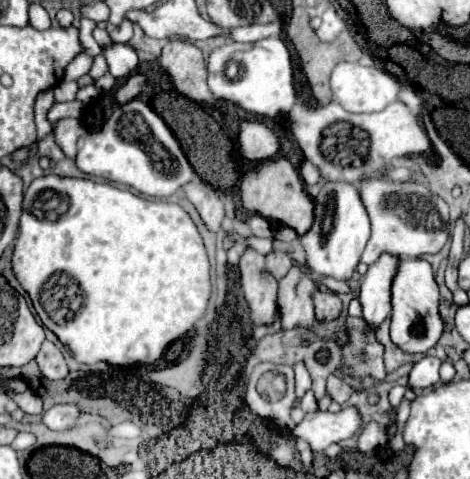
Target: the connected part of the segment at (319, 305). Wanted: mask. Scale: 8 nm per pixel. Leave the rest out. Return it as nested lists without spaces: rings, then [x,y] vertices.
[[[316,291],[312,299],[314,299],[314,309],[316,309],[316,319],[320,323],[328,323],[328,321],[334,321],[340,317],[342,301],[336,295]]]

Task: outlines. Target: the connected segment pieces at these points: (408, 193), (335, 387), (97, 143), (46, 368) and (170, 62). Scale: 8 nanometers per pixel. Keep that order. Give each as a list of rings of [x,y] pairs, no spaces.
[[[366,177],[358,185],[360,199],[368,211],[372,223],[370,241],[362,253],[362,263],[372,265],[380,255],[392,253],[400,257],[420,257],[426,253],[438,253],[448,239],[448,205],[434,195],[420,181],[390,181],[384,177]]]
[[[330,375],[328,377],[328,393],[330,393],[330,397],[336,401],[336,403],[346,403],[348,399],[350,399],[350,395],[352,395],[352,387],[348,385],[348,383],[344,383],[344,381],[340,381],[338,377],[334,377],[334,375]]]
[[[140,99],[116,107],[104,127],[90,139],[86,141],[86,133],[78,139],[78,153],[74,159],[76,167],[86,175],[134,187],[150,197],[170,197],[194,179],[194,169],[178,139],[172,135],[164,119]]]
[[[46,341],[42,345],[42,349],[40,349],[38,357],[36,357],[36,363],[38,363],[38,367],[40,367],[40,371],[42,371],[42,375],[46,379],[58,381],[58,379],[64,379],[68,375],[66,359],[52,341]]]
[[[170,41],[164,49],[164,57],[160,57],[160,65],[170,75],[174,87],[184,97],[212,105],[214,97],[206,83],[206,63],[202,51],[186,41]]]

